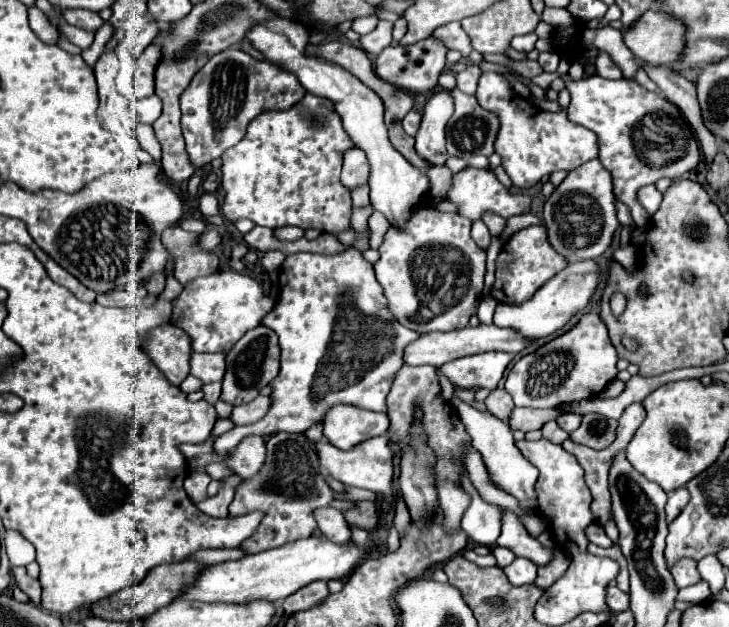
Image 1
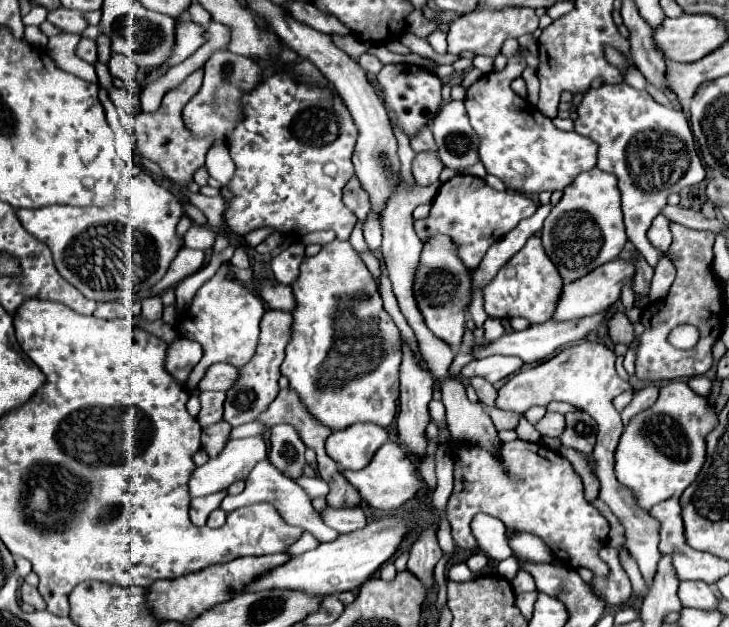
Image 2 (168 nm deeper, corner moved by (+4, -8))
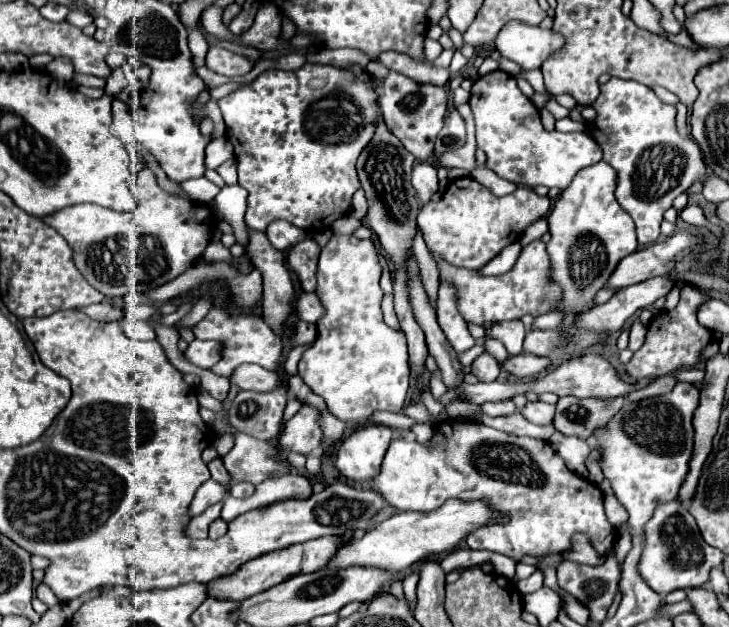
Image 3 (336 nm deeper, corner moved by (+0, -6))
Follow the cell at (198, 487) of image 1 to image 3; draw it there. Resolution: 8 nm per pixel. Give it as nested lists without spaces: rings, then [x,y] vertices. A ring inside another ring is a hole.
[[[223,502],[213,504],[213,506],[209,506],[203,514],[195,516],[195,518],[189,522],[189,526],[187,526],[187,534],[189,534],[191,538],[207,538],[209,524],[211,524],[213,520],[217,520],[217,518],[219,518],[221,508],[223,508]]]

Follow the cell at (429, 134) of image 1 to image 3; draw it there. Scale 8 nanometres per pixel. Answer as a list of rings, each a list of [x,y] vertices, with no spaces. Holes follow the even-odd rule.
[[[419,162],[413,166],[413,188],[417,190],[417,196],[421,204],[429,202],[429,198],[437,192],[437,168],[427,162]]]

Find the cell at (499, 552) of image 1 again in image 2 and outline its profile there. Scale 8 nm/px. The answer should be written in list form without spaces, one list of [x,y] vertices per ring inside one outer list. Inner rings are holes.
[[[517,558],[501,560],[501,562],[497,564],[497,572],[499,572],[499,576],[511,580],[511,576],[515,576],[515,574],[519,572],[519,562],[517,562]]]

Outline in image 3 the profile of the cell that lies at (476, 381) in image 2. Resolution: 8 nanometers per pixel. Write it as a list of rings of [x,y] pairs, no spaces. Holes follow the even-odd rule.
[[[481,354],[473,366],[471,366],[471,372],[481,380],[481,382],[491,382],[491,380],[497,380],[501,368],[497,364],[497,360],[489,354]]]

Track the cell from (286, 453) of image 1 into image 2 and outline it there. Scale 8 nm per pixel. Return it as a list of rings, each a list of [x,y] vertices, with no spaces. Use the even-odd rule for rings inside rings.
[[[277,424],[271,428],[269,460],[285,476],[297,478],[305,466],[305,444],[291,424]]]

